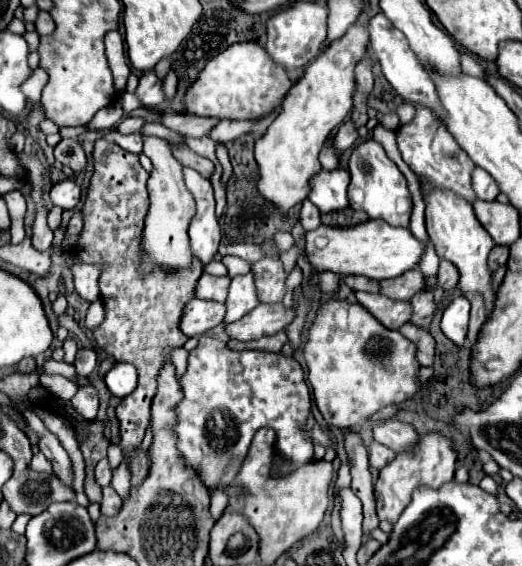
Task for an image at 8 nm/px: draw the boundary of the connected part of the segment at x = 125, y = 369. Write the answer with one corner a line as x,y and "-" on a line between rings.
127,362
115,364
105,376
105,384
107,384
107,388
109,388
109,392
113,396
125,398
137,386
137,370
131,364
127,364

